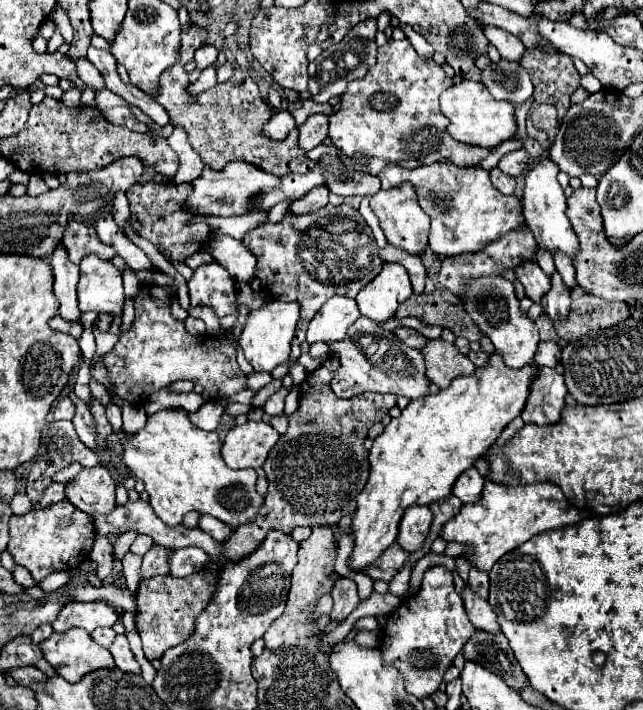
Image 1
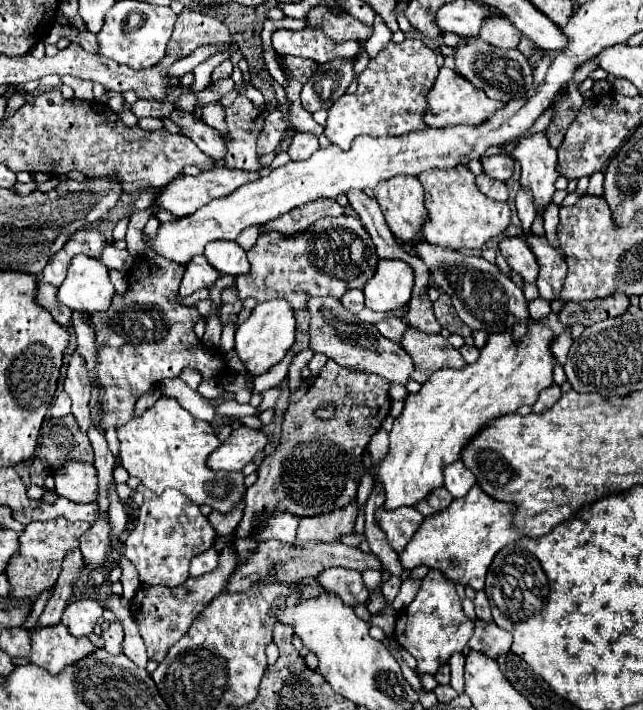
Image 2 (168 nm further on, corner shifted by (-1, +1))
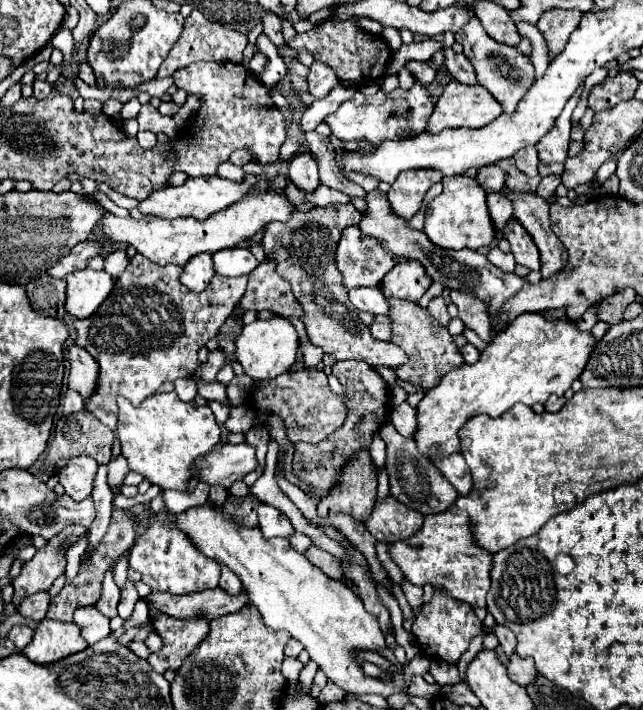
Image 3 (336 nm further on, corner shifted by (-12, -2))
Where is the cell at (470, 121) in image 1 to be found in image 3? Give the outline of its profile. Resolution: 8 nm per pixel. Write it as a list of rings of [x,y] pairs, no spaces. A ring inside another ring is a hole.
[[[452,79],[436,101],[434,113],[428,119],[428,131],[440,133],[446,127],[484,127],[490,121],[494,121],[500,113],[502,113],[500,103],[496,103],[496,99],[492,99],[492,95],[488,95],[488,91],[484,91],[484,87],[480,87],[480,85],[468,87],[456,79]]]

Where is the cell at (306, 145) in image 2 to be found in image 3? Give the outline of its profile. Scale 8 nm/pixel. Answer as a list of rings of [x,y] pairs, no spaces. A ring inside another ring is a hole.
[[[310,151],[294,155],[292,161],[290,161],[290,173],[288,173],[288,177],[292,179],[292,183],[298,189],[302,189],[302,191],[314,191],[320,185],[316,155],[312,155]]]

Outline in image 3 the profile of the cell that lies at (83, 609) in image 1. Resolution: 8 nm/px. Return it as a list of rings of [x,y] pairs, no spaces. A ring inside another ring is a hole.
[[[94,605],[76,609],[74,623],[80,627],[80,633],[88,641],[88,645],[110,635],[110,619],[100,615],[100,611],[96,611]]]

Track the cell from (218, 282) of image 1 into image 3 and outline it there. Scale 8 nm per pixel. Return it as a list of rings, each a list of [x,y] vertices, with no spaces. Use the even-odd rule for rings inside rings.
[[[200,253],[196,257],[192,257],[188,261],[188,265],[184,267],[184,273],[180,277],[180,281],[190,289],[190,291],[204,291],[204,287],[208,287],[208,283],[212,281],[216,273],[212,271],[212,255],[208,253]]]

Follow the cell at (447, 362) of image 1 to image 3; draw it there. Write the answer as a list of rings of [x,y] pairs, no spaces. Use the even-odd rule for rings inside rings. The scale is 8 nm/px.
[[[390,299],[390,319],[392,319],[392,343],[400,345],[404,353],[410,357],[406,365],[394,369],[402,381],[420,385],[422,389],[428,391],[440,383],[442,375],[464,365],[464,357],[460,355],[454,337],[448,333],[446,327],[440,327],[440,323],[436,323],[436,319],[432,319],[432,315],[428,315],[428,311],[422,309],[418,303]]]

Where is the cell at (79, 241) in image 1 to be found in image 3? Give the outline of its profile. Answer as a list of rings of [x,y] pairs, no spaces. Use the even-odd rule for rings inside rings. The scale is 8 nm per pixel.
[[[84,241],[84,243],[78,243],[76,247],[72,247],[72,251],[62,257],[48,273],[52,277],[58,277],[58,279],[66,279],[66,275],[70,275],[72,271],[76,269],[84,269],[88,265],[88,261],[96,255],[102,253],[102,243],[98,241]]]

